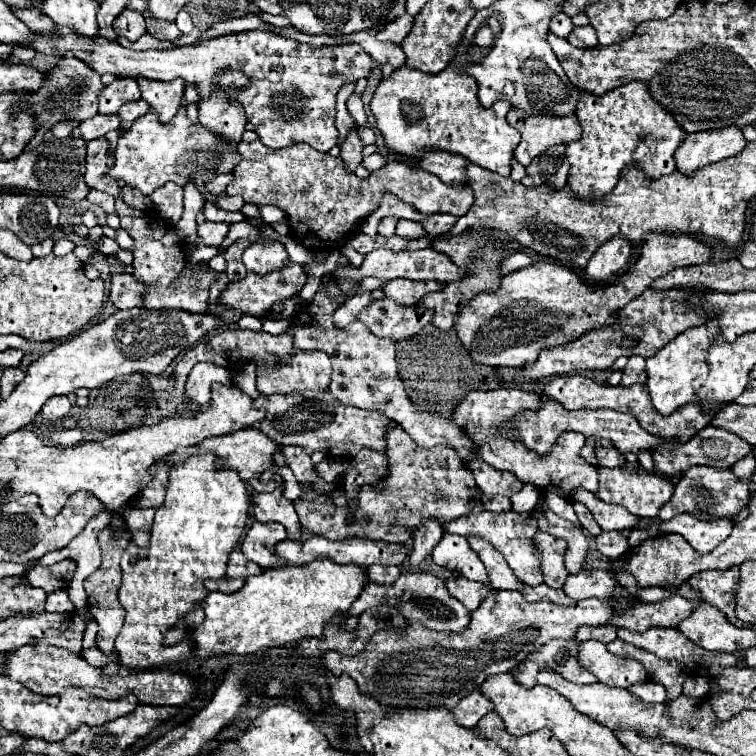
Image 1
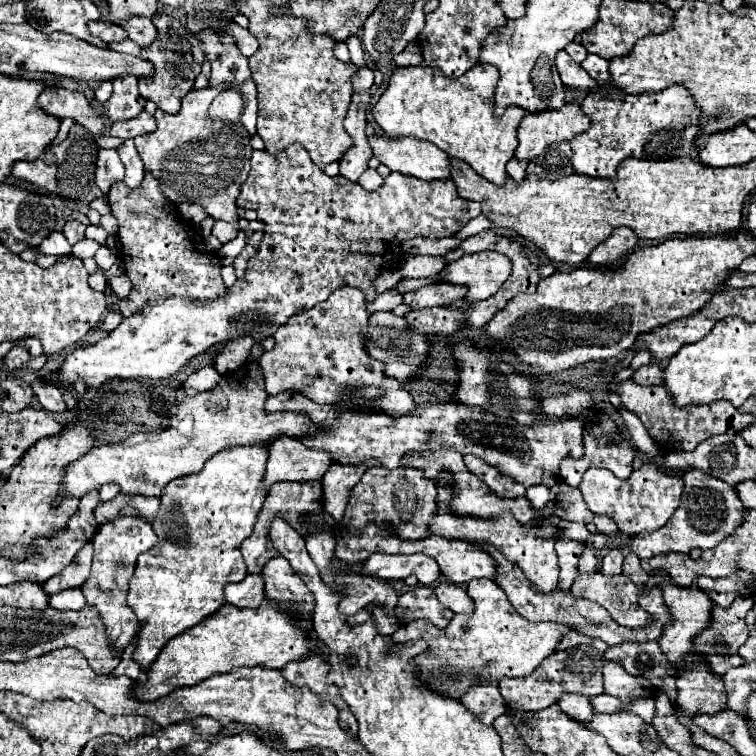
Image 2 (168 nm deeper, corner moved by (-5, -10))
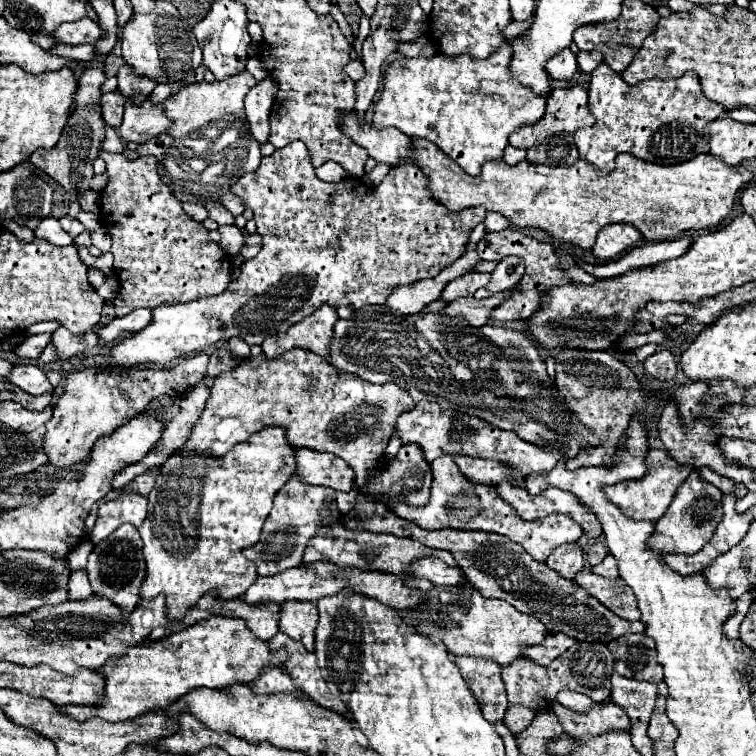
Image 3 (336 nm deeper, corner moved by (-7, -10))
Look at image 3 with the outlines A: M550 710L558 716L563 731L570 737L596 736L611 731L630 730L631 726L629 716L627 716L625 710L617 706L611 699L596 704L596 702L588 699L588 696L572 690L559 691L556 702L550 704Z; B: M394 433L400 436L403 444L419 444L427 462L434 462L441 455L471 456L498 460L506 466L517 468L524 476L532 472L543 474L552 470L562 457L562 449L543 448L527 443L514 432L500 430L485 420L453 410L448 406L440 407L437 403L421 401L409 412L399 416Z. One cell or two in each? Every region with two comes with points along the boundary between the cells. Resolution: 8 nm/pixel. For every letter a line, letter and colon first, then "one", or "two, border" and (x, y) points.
A: two, border (556, 702), (558, 701), (566, 707), (579, 711), (584, 711), (596, 705)
B: one

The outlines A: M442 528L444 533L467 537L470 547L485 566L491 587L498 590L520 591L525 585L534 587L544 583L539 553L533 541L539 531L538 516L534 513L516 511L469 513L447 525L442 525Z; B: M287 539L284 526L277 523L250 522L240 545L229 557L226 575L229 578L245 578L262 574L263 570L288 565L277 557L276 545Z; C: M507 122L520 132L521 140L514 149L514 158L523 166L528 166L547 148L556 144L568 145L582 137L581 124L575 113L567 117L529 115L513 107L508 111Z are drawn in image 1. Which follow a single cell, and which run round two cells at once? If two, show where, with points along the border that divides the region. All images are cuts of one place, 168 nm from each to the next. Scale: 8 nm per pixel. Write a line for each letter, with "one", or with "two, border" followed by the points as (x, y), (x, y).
A: two, border (467, 537), (476, 535), (491, 543), (501, 554), (511, 571), (524, 585)
B: two, border (239, 548), (246, 557), (263, 569)
C: one

